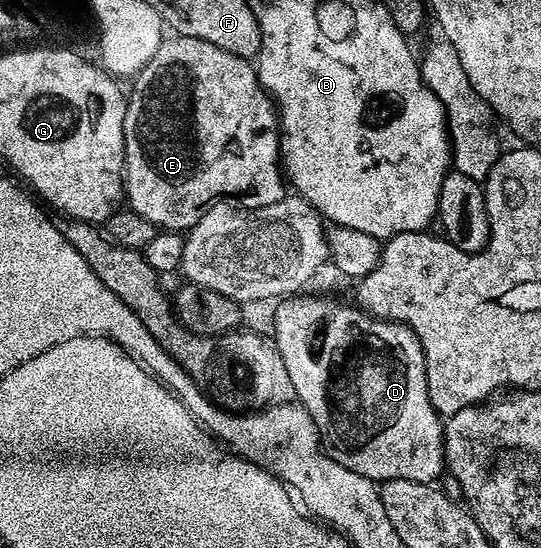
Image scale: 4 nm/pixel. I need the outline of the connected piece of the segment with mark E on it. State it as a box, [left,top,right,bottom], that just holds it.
[123,34,289,230]

